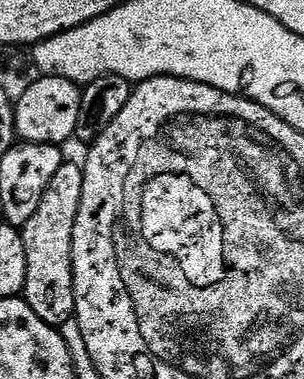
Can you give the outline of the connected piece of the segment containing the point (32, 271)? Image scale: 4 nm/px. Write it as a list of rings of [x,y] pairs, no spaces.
[[[61,163],[43,194],[43,202],[39,202],[39,210],[35,210],[31,222],[20,229],[23,246],[27,250],[27,282],[23,299],[31,306],[31,310],[35,310],[35,314],[39,314],[39,318],[43,318],[43,322],[54,326],[74,319],[73,235],[84,177],[85,170],[80,163]]]

